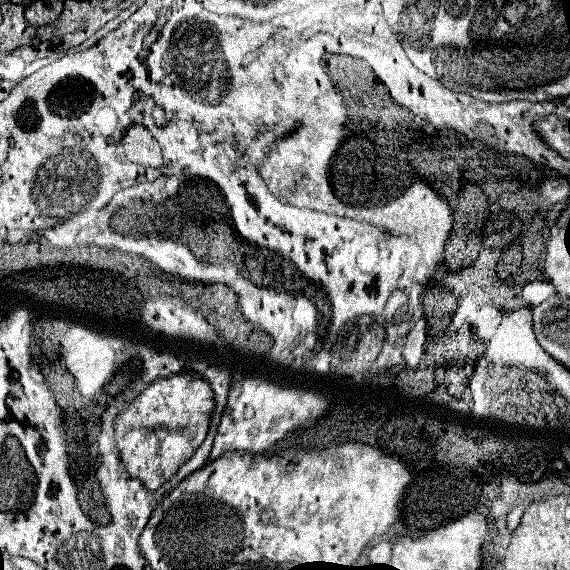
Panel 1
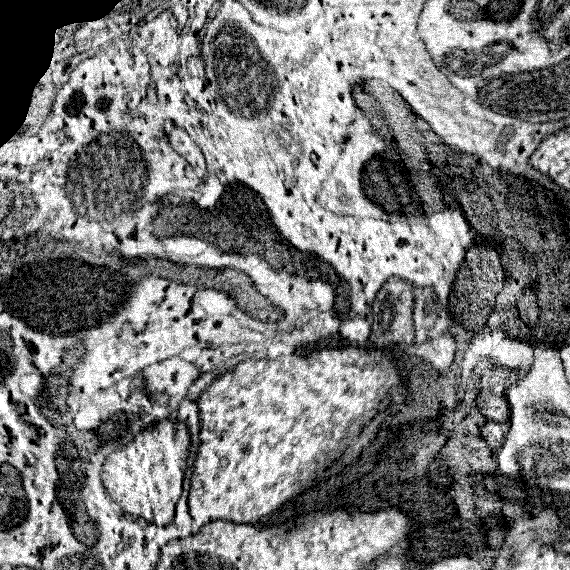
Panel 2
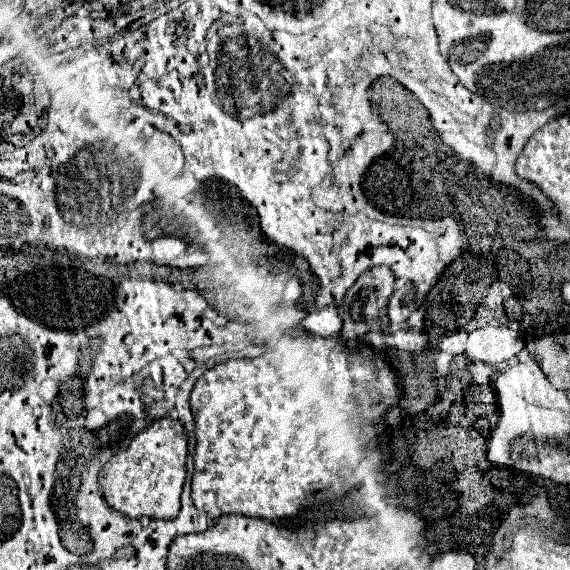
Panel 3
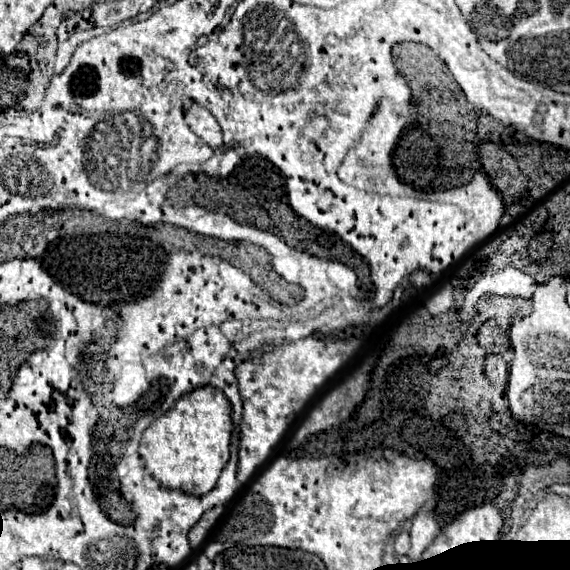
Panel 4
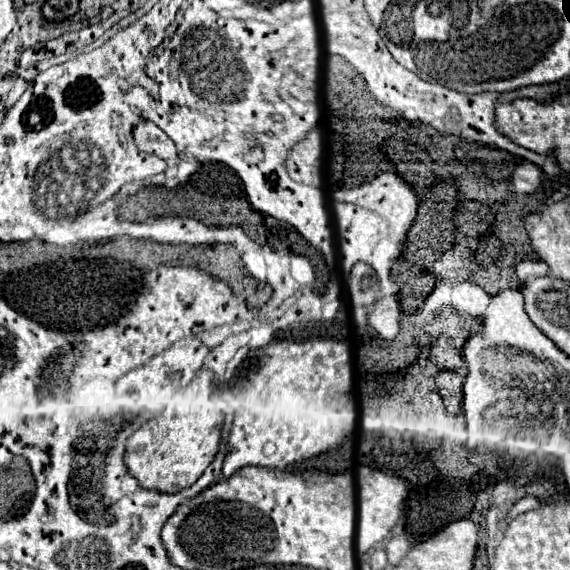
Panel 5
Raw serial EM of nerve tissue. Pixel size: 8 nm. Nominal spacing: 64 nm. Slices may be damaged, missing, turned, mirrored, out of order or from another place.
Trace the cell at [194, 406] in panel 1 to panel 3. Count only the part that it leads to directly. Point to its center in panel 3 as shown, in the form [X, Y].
[145, 481]

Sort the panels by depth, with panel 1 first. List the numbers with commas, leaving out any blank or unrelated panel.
1, 5, 4, 2, 3

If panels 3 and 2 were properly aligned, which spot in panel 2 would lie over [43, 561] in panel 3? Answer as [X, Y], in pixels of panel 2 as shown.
[52, 549]

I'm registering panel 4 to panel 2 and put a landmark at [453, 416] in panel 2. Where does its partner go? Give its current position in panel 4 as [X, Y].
[457, 357]

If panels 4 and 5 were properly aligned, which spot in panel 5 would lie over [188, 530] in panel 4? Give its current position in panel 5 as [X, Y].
[166, 526]

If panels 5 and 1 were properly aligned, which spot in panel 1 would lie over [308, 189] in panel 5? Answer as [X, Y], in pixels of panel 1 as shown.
[299, 211]

